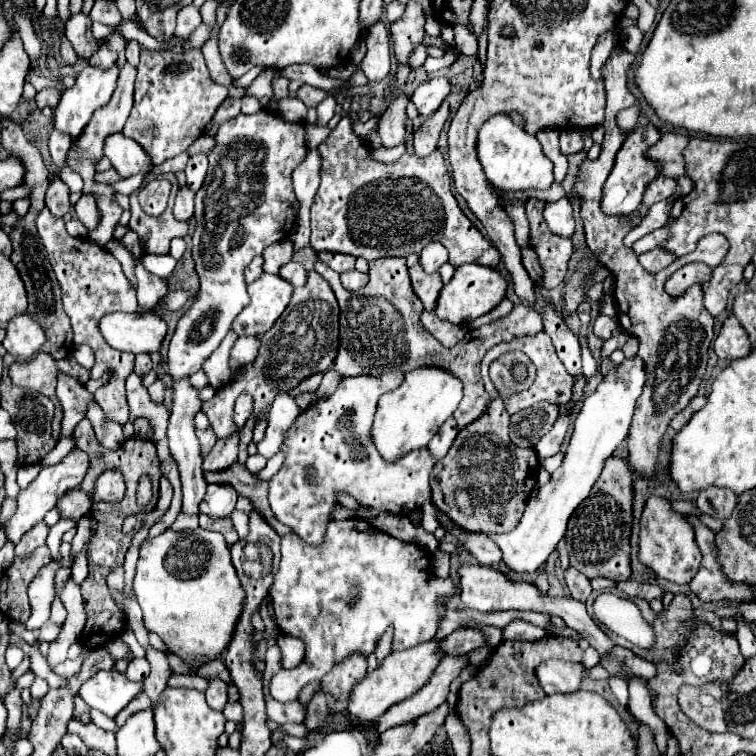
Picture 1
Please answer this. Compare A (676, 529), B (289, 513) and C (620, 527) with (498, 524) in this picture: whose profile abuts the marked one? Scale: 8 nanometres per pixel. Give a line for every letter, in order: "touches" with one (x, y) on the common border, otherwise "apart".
A: apart
B: touches (429, 482)
C: apart

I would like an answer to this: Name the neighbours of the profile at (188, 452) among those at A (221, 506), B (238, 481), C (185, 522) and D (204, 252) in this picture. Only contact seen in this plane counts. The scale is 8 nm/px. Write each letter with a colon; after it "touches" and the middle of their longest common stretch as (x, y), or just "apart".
A: touches (203, 498)
B: touches (204, 477)
C: touches (189, 514)
D: touches (180, 379)

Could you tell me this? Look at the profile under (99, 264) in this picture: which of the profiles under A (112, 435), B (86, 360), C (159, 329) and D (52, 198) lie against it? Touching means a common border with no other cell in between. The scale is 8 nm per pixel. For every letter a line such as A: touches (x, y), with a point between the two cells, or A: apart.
A: touches (106, 415)
B: touches (91, 349)
C: touches (105, 339)
D: touches (52, 213)

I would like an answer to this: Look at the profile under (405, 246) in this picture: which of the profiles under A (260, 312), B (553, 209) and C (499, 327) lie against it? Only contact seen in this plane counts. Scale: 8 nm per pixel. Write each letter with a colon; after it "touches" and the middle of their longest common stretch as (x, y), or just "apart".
A: apart
B: apart
C: touches (387, 256)

